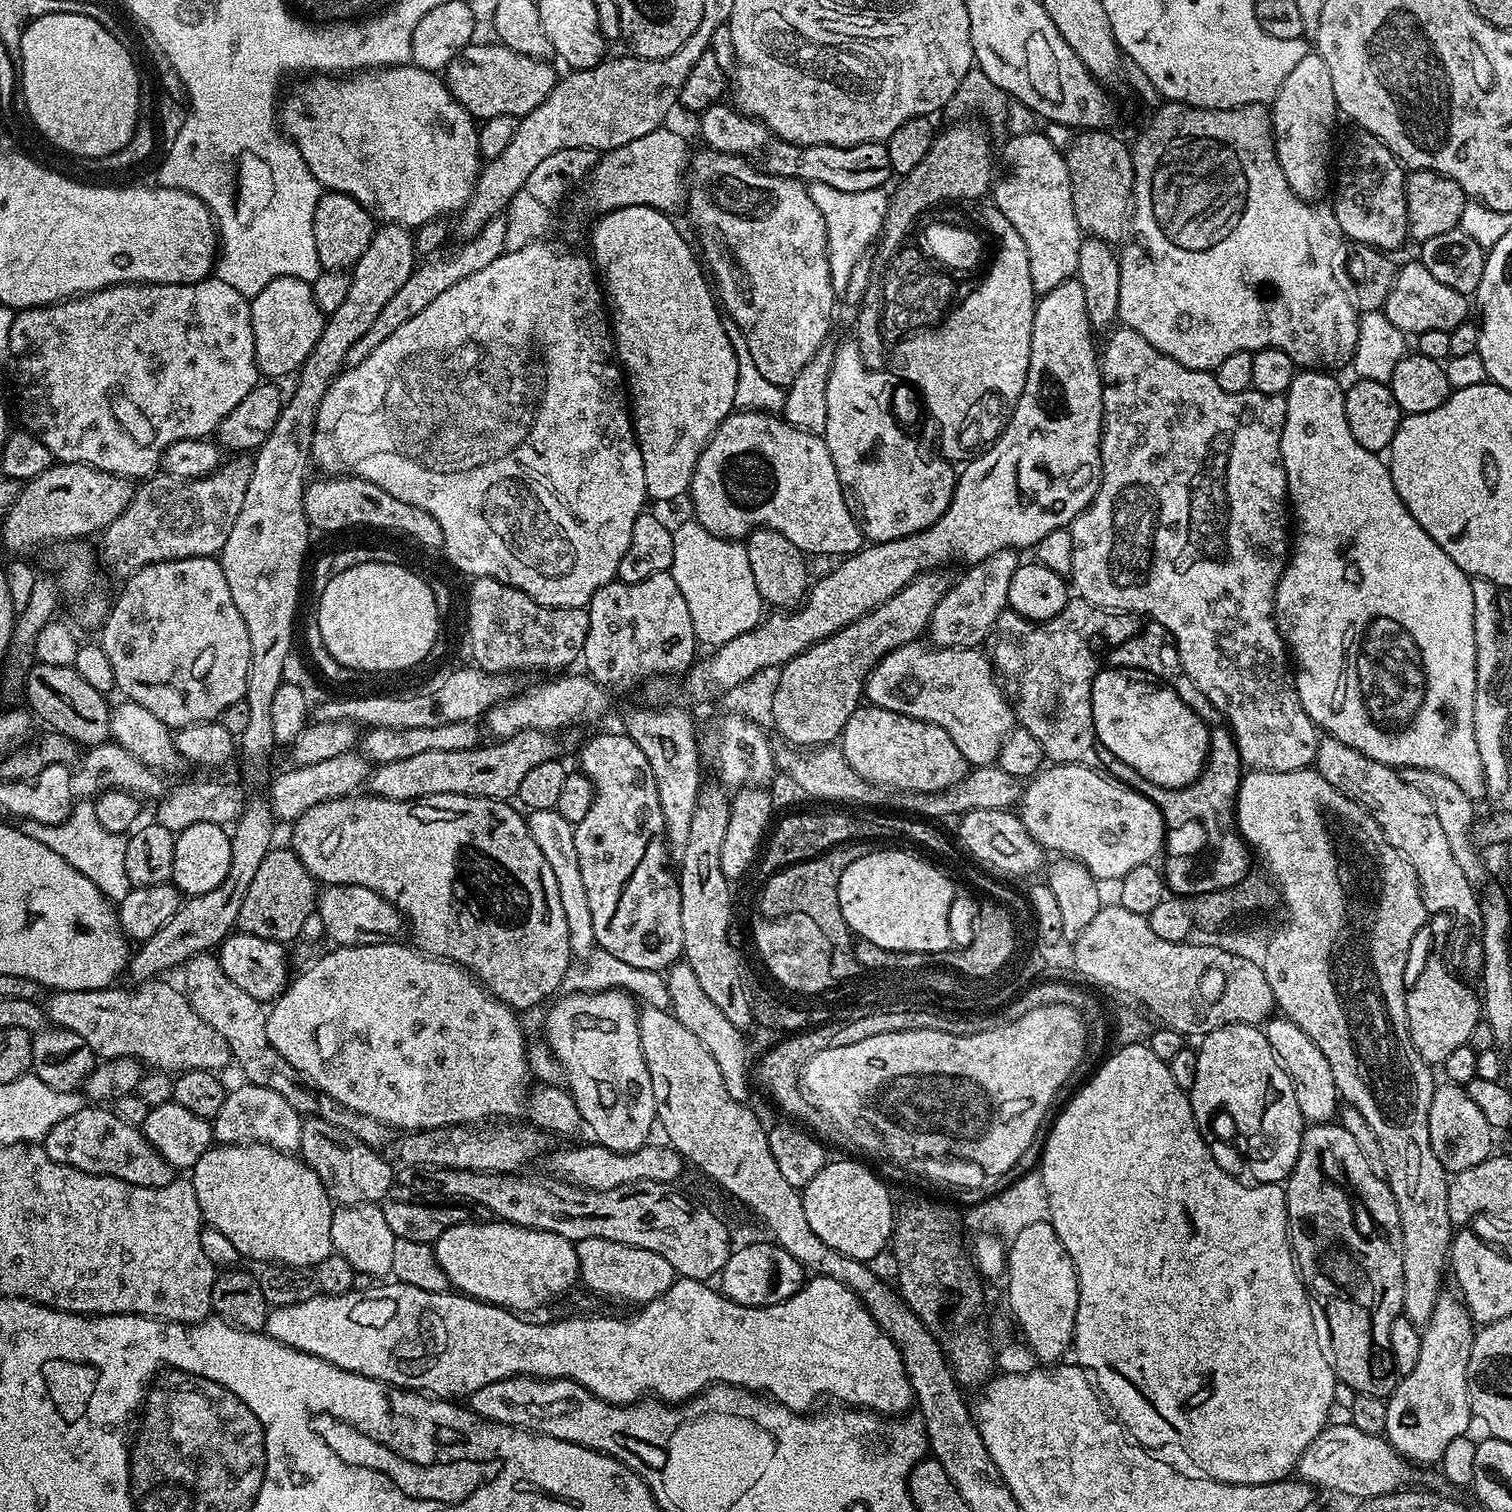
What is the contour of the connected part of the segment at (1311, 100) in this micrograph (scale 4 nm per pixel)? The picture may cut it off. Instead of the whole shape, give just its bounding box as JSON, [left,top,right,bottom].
[1270,50,1338,202]

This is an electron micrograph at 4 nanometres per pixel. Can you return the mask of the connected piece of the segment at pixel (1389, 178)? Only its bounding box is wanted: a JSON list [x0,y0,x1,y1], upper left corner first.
[1330,130,1409,250]

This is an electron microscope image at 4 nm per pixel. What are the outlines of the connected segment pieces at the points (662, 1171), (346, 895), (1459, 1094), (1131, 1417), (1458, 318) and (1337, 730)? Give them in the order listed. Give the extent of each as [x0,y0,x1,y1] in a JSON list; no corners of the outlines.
[[544,1142,684,1190],[315,884,406,946],[1428,1083,1494,1174],[1038,1043,1336,1484],[1383,258,1469,334],[1276,370,1488,802]]

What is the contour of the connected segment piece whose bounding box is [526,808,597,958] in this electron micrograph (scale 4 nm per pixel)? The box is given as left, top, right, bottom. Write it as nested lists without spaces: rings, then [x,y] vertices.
[[[555,808],[531,810],[526,816],[530,838],[538,845],[538,850],[550,862],[550,870],[558,881],[558,898],[562,901],[562,910],[566,913],[566,930],[570,930],[570,950],[573,957],[585,958],[596,950],[594,921],[590,915],[590,902],[586,899],[586,886],[582,883],[582,866],[578,866],[578,850],[574,846],[575,827]]]

